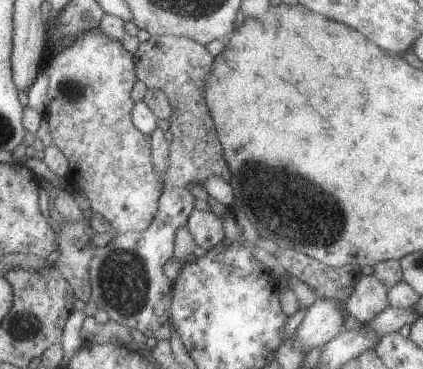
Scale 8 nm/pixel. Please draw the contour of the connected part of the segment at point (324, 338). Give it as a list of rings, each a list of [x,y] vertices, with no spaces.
[[[318,298],[307,307],[304,318],[295,330],[295,344],[301,352],[319,348],[344,330],[343,304],[331,298]]]

